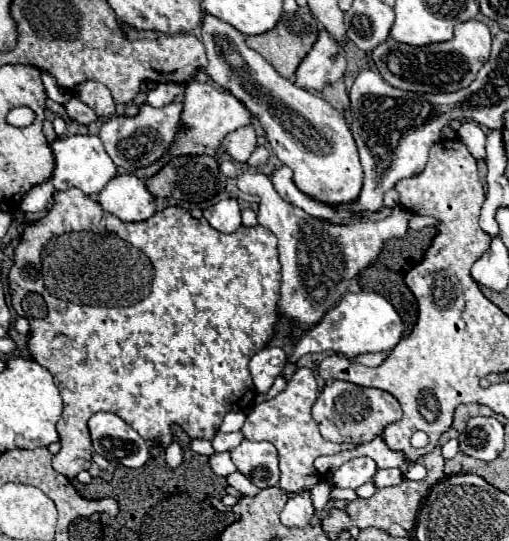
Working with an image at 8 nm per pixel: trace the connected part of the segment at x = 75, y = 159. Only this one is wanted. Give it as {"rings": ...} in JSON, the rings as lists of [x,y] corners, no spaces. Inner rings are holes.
{"rings":[[[65,136],[65,138],[57,138],[51,144],[51,150],[55,154],[55,170],[51,176],[51,182],[55,186],[55,190],[67,190],[71,186],[81,188],[85,194],[93,196],[99,194],[107,180],[111,180],[111,176],[115,176],[117,168],[113,164],[113,160],[107,156],[103,142],[97,136]]]}

